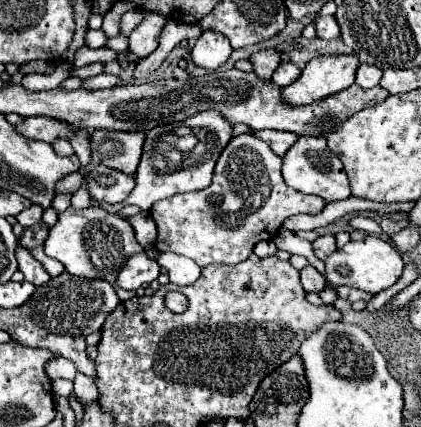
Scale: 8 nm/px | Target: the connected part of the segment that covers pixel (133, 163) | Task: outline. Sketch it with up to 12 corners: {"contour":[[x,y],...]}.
{"contour":[[96,129],[96,163],[134,175],[146,133]]}

